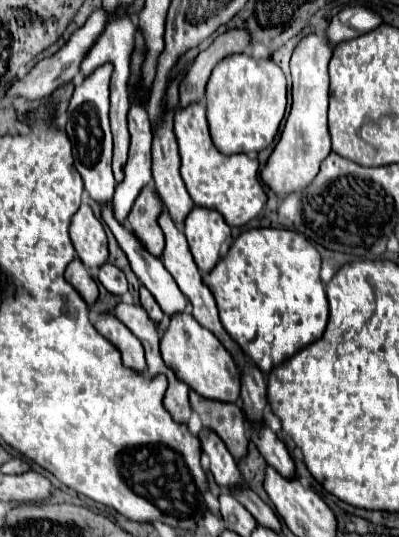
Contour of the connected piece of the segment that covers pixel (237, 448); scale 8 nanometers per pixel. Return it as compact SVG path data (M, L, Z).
M190 391L188 397L190 397L192 409L200 415L202 425L218 433L218 437L226 443L234 459L244 457L248 439L246 439L246 421L244 421L244 413L240 411L240 407L204 399L194 391Z

